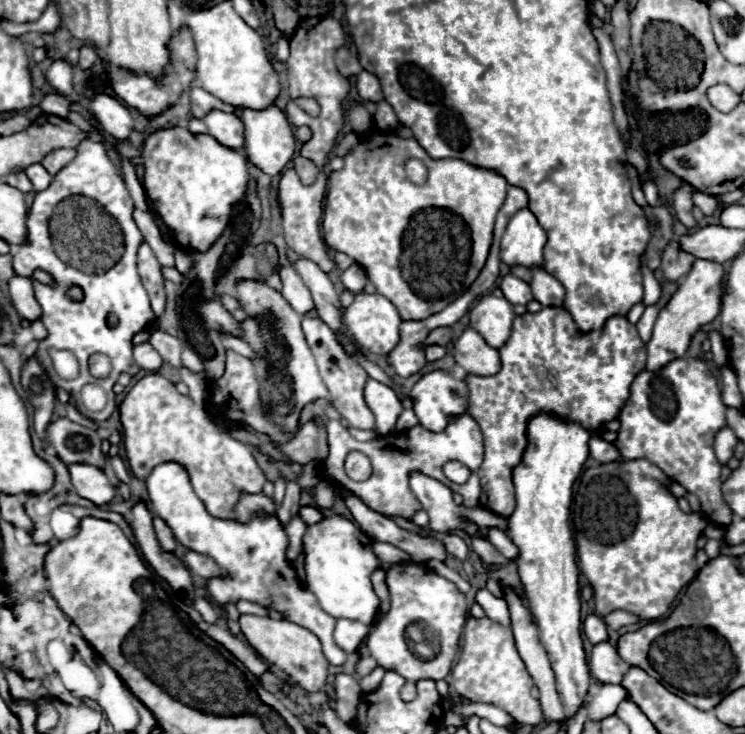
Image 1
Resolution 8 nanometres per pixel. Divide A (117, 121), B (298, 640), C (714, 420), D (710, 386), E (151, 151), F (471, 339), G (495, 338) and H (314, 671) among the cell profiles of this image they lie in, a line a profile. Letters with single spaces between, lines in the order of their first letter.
A
B H
C D
E
F
G

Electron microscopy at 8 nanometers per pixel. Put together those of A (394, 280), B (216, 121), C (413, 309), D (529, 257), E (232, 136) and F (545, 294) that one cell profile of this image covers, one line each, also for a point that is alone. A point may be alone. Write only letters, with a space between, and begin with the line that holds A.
A C
B E
D
F

